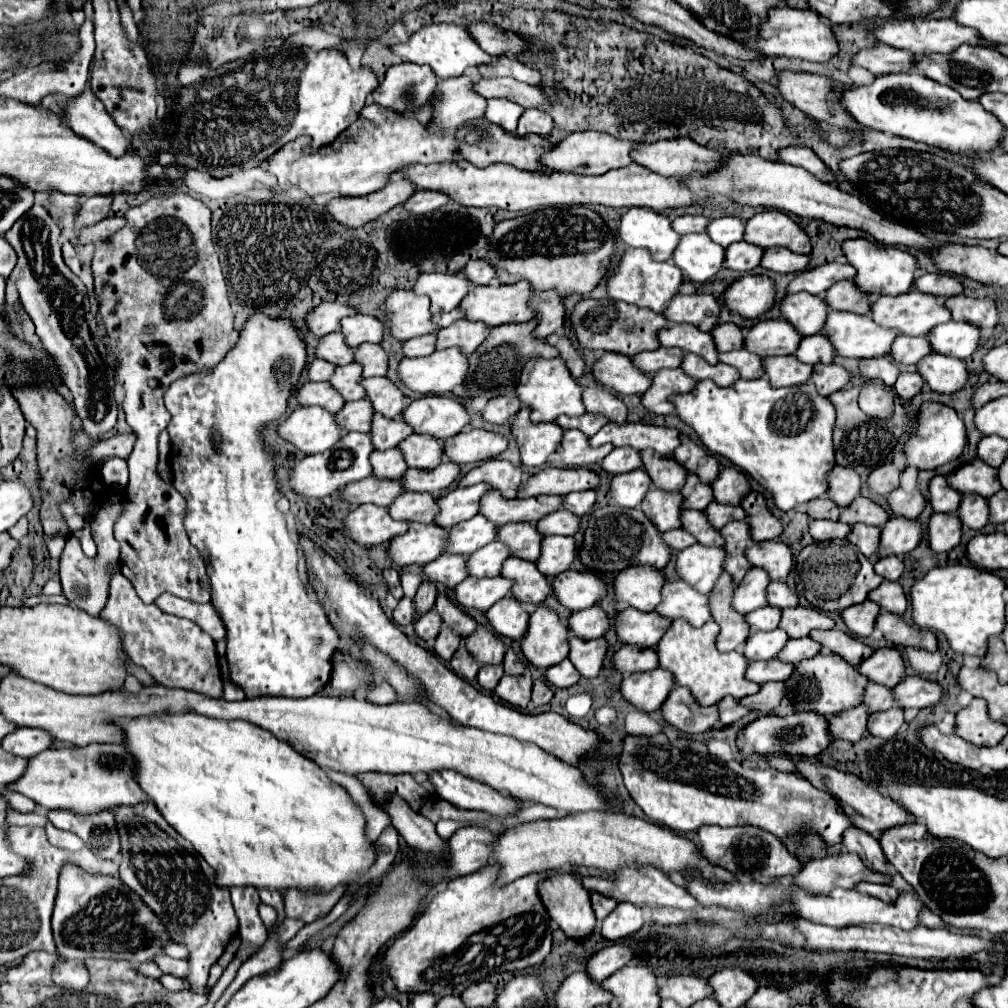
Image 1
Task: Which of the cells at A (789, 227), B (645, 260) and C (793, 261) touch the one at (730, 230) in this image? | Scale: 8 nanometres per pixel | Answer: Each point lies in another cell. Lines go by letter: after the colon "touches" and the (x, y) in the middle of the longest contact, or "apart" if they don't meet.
A: touches (744, 229)
B: apart
C: apart

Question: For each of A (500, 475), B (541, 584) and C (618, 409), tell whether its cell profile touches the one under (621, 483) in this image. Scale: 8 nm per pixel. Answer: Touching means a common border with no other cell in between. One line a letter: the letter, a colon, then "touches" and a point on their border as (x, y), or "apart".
A: apart
B: apart
C: apart

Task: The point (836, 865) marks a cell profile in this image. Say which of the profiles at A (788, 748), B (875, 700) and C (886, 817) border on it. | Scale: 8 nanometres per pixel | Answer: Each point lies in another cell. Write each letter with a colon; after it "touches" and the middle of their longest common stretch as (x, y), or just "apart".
A: apart
B: apart
C: apart

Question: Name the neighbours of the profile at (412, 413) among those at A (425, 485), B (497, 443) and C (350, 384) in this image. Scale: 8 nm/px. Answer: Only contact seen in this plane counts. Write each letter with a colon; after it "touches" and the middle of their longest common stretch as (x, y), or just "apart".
A: apart
B: touches (454, 435)
C: apart

